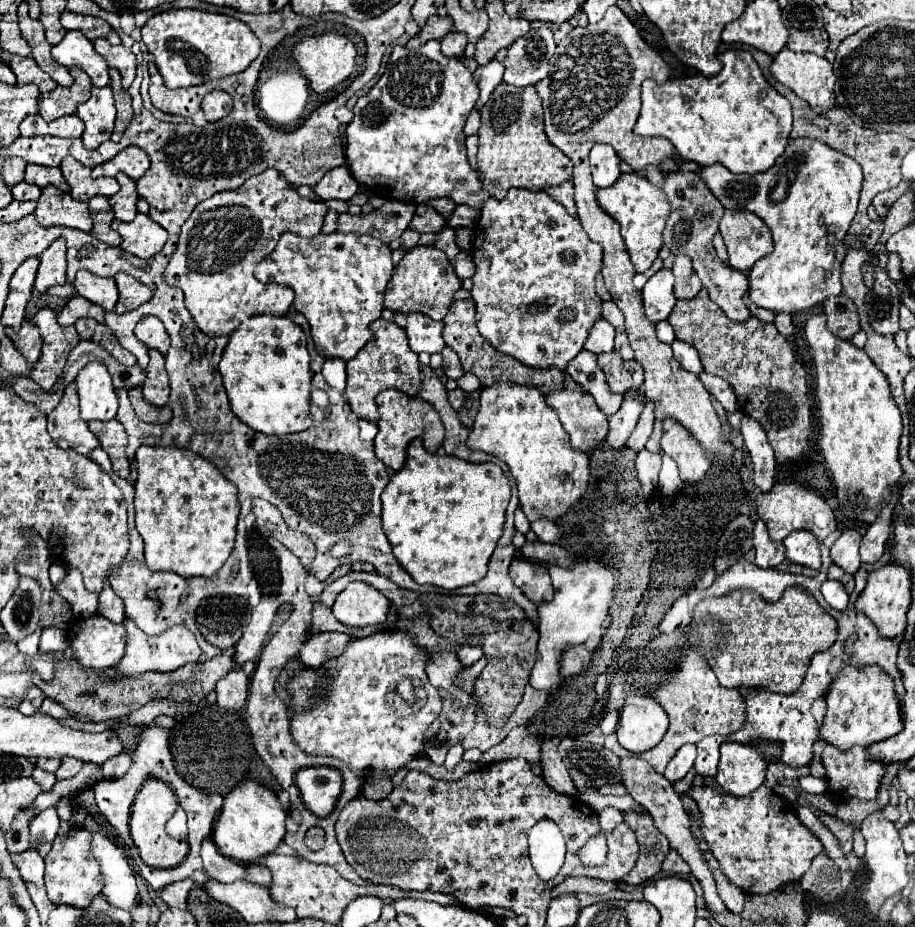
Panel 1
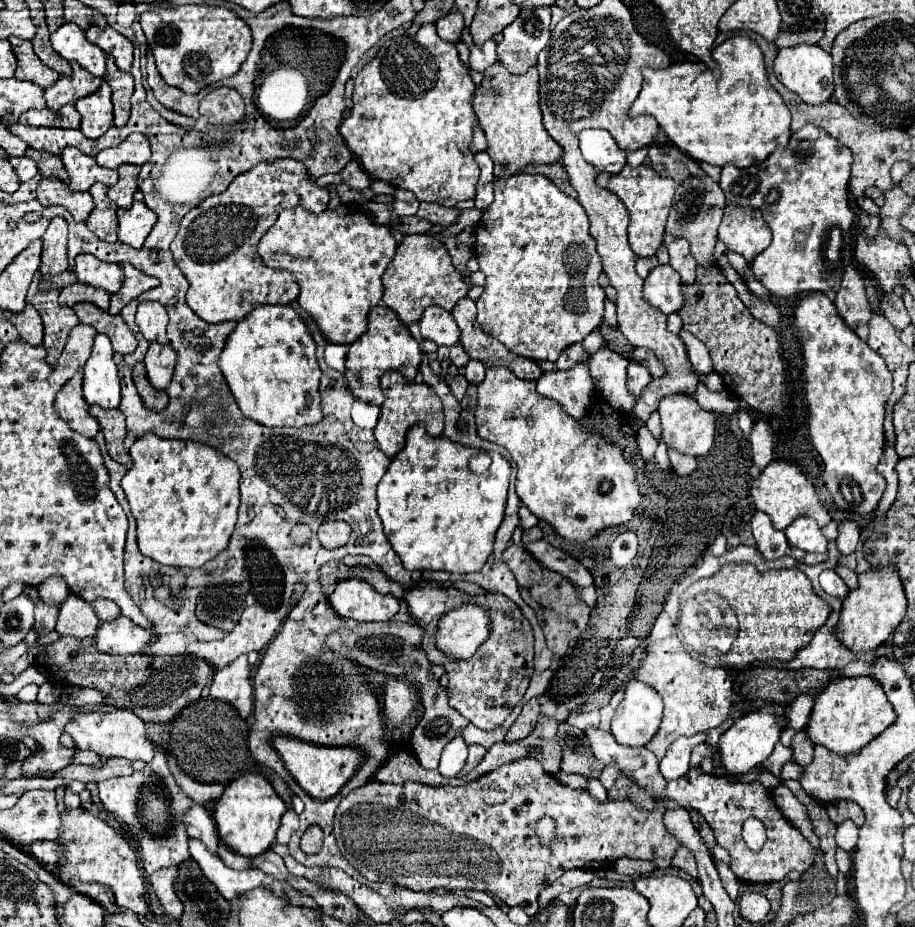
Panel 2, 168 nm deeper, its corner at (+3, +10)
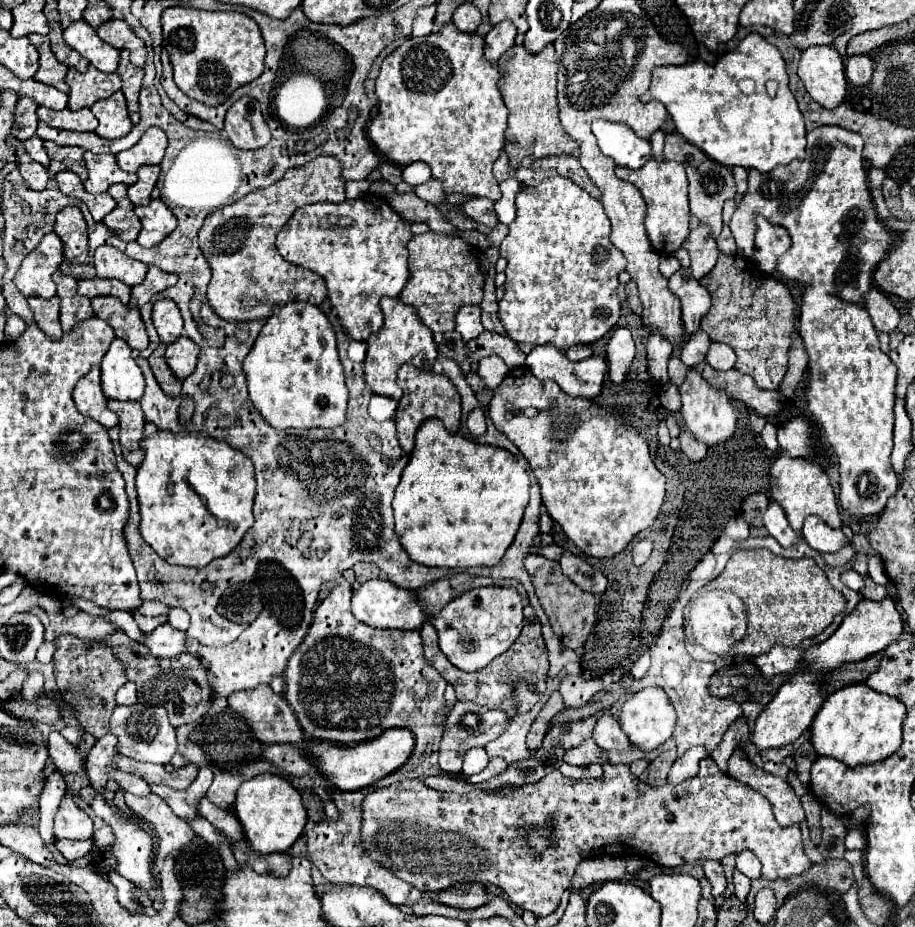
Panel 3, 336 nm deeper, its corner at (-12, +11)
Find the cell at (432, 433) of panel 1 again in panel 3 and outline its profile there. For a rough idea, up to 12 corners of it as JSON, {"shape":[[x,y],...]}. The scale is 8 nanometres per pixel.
{"shape":[[398,370],[398,442],[414,448],[418,426],[458,430],[460,394],[446,374]]}

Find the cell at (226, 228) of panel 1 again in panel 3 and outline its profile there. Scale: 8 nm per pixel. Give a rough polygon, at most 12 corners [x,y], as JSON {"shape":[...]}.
{"shape":[[320,156],[210,214],[208,302],[228,322],[320,306],[316,272],[276,254],[306,204],[344,202]]}

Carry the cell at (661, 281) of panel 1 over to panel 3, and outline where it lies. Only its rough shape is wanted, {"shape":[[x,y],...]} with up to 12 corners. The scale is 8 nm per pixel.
{"shape":[[690,268],[672,274],[670,290],[682,304],[684,338],[700,328],[710,294]]}

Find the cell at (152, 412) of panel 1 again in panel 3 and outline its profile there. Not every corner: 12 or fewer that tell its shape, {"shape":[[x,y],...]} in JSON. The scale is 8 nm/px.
{"shape":[[160,342],[150,354],[152,372],[164,394],[180,394],[182,380],[164,360],[166,346]]}

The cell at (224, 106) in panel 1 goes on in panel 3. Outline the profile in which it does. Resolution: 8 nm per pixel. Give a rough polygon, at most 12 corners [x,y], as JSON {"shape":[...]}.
{"shape":[[244,96],[226,114],[240,150],[270,142],[260,104]]}

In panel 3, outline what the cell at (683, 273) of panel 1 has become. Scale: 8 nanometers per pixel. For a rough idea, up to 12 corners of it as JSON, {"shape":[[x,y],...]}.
{"shape":[[696,224],[686,240],[690,270],[698,280],[714,268],[712,232]]}

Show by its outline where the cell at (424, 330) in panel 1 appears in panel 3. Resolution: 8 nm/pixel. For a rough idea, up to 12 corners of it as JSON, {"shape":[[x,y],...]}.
{"shape":[[462,306],[456,316],[456,330],[464,342],[484,332],[480,306]]}

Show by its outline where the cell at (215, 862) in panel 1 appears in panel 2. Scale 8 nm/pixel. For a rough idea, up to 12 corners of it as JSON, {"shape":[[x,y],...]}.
{"shape":[[195,805],[183,815],[189,839],[205,843],[217,855],[219,837],[205,807]]}

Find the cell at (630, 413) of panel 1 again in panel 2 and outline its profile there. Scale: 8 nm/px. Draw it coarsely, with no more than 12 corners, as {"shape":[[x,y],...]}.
{"shape":[[629,363],[627,389],[635,397],[651,381],[645,365]]}

